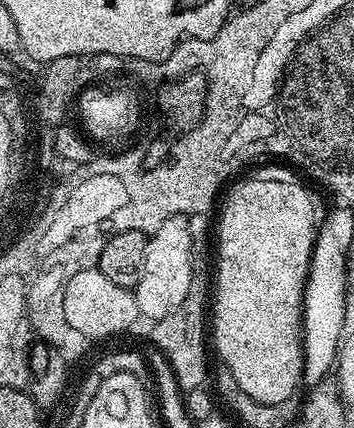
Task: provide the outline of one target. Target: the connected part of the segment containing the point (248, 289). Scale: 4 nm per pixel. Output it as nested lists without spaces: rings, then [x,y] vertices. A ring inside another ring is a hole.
[[[243,180],[231,193],[226,193],[222,201],[223,213],[219,216],[219,273],[213,276],[213,304],[215,300],[215,320],[213,316],[213,352],[220,356],[222,367],[231,371],[237,378],[237,386],[266,404],[284,404],[296,395],[303,378],[303,294],[306,290],[307,272],[310,270],[311,252],[314,249],[317,229],[315,204],[311,196],[295,180]]]

